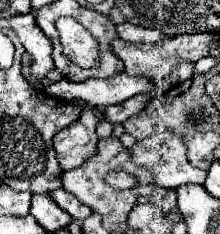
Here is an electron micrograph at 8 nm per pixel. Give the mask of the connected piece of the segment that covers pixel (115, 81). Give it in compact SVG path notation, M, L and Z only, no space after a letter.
M122 71L116 77L90 79L84 83L68 83L66 79L62 79L62 81L46 85L46 93L60 101L82 99L88 105L104 109L108 105L124 103L126 99L142 93L139 90L140 81L144 81L140 75L134 77L134 75L128 75L126 71Z

